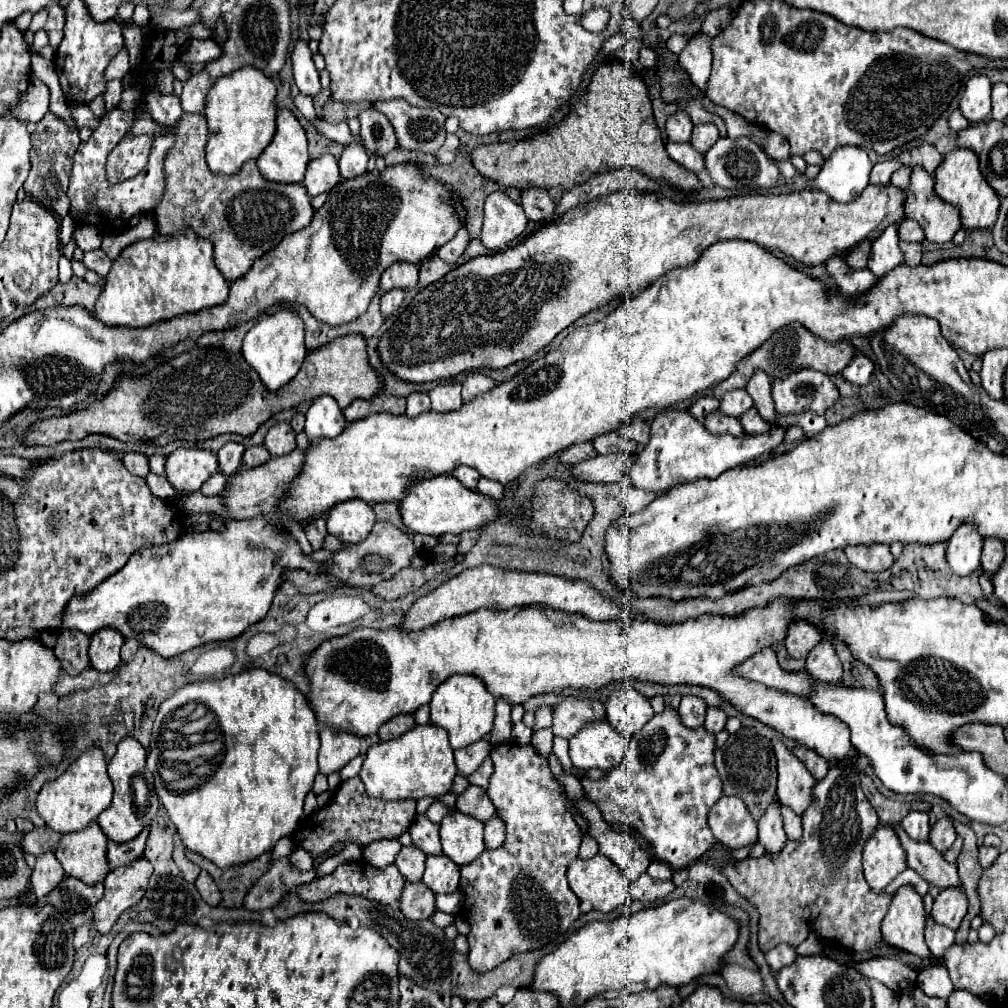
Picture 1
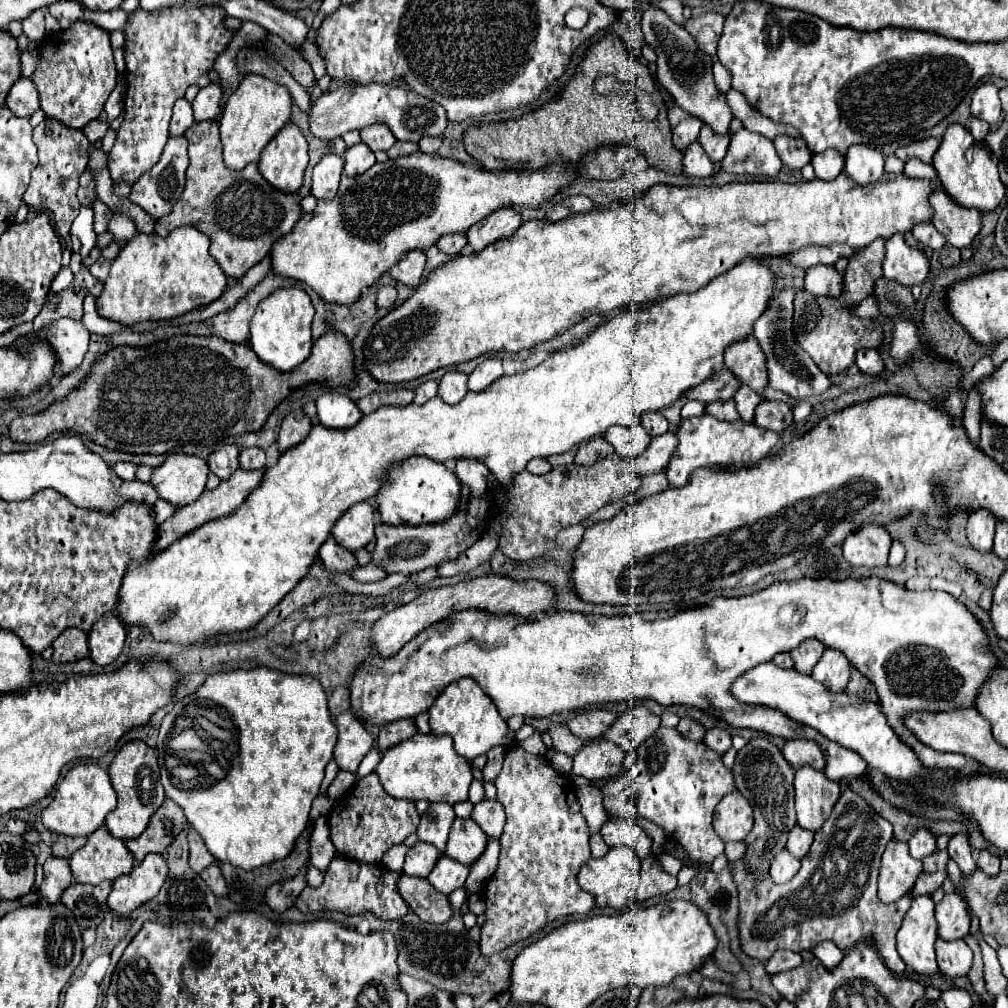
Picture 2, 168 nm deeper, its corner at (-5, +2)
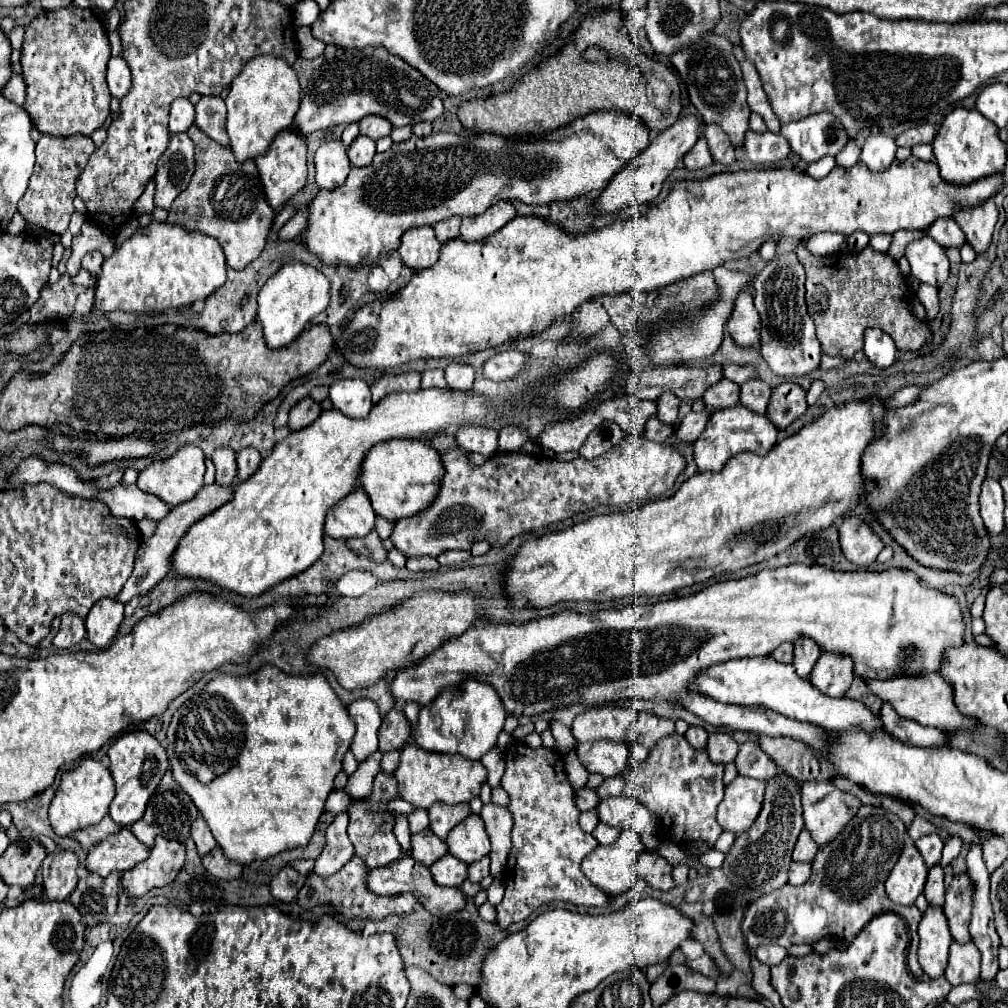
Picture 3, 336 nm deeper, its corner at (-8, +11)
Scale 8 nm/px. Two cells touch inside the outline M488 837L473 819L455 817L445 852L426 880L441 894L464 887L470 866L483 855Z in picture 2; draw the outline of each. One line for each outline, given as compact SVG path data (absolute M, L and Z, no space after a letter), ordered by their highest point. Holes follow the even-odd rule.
M455 817L444 855L457 863L472 866L483 855L487 844L488 837L473 819Z
M444 854L431 870L426 880L441 894L451 894L458 888L464 887L470 866L457 863Z

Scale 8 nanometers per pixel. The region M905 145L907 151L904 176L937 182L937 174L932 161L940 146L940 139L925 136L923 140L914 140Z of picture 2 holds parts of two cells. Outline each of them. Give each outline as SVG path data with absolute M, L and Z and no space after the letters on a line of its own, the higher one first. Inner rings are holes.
M925 136L923 140L907 142L906 159L919 158L919 160L932 164L933 156L940 146L940 139Z
M919 158L905 160L904 176L937 182L937 174L933 165L927 164Z

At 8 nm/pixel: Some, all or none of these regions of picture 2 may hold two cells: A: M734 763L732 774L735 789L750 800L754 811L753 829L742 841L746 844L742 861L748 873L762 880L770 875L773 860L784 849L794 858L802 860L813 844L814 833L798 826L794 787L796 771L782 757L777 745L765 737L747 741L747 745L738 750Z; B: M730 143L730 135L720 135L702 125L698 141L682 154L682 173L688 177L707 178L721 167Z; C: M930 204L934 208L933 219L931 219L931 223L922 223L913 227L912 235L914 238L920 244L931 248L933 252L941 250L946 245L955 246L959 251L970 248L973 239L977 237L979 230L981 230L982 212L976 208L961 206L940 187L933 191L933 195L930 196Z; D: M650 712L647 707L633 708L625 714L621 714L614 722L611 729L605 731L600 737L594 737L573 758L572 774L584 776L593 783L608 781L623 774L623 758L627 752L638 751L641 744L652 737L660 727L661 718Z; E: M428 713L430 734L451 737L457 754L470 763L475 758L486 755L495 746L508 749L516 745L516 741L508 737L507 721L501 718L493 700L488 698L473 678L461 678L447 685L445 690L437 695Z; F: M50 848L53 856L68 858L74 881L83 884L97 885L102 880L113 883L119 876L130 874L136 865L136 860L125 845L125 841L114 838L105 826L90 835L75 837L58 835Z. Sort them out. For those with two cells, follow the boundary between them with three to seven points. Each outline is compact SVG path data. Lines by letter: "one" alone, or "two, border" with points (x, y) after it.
A: two, border (797, 825), (787, 835), (786, 848)
B: two, border (698, 140), (701, 148), (715, 167)
C: two, border (932, 222), (941, 233), (948, 244)
D: two, border (600, 738), (609, 739), (625, 753)
E: one
F: two, border (88, 835), (85, 843), (68, 859)

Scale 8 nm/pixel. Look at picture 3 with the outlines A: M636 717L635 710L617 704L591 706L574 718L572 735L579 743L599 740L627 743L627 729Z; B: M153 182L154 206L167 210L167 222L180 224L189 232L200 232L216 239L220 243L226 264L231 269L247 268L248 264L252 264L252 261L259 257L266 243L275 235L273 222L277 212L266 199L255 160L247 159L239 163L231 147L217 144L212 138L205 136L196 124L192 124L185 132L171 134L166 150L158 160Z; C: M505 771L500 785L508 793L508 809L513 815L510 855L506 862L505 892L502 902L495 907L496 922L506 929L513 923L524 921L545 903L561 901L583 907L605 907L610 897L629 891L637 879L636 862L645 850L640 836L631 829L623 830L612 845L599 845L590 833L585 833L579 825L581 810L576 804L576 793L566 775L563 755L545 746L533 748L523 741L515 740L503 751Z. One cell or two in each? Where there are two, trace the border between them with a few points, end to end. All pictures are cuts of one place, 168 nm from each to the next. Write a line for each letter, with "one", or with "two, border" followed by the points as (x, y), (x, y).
A: one
B: two, border (186, 132), (186, 135), (193, 143), (194, 169), (187, 184), (173, 199), (169, 210)
C: two, border (598, 846), (581, 861), (580, 868), (583, 874), (609, 897)

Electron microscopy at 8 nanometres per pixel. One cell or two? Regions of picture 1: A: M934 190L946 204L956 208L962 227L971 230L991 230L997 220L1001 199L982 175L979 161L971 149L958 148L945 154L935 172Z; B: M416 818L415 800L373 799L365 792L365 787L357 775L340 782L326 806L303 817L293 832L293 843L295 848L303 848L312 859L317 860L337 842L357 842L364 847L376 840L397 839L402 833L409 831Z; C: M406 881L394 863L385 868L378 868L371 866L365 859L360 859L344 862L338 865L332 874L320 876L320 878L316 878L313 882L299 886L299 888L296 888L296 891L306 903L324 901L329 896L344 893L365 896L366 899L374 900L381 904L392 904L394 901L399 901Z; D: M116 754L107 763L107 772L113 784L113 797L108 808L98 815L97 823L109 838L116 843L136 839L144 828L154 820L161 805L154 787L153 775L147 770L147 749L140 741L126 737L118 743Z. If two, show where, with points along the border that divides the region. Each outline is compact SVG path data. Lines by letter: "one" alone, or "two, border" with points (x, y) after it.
A: one
B: one
C: one
D: one

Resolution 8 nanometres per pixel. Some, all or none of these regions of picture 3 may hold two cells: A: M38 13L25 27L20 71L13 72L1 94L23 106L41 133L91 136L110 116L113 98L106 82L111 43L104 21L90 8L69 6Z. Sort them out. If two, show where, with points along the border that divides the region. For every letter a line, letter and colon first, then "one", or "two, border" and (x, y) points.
A: two, border (20, 70), (26, 86), (23, 106)

